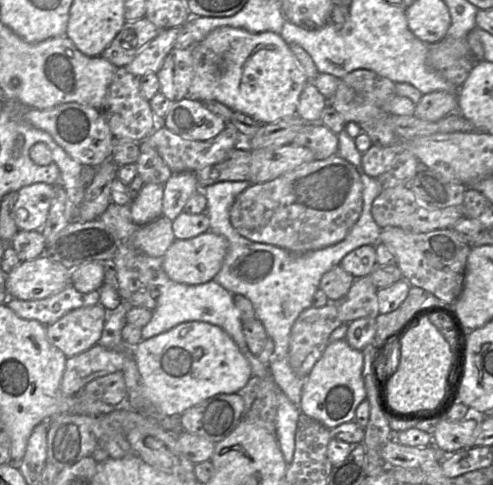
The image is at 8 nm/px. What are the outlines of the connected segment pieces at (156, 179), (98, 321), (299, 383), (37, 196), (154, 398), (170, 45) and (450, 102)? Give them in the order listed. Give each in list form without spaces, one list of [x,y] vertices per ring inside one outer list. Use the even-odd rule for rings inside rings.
[[[141,141],[139,146],[137,175],[144,186],[130,204],[130,215],[137,226],[144,226],[162,216],[164,185],[173,172],[147,141]]]
[[[98,304],[72,310],[46,326],[47,339],[67,358],[76,356],[99,343],[107,315]]]
[[[346,127],[338,134],[337,154],[350,162],[358,171],[363,184],[363,208],[361,215],[346,237],[339,243],[305,253],[294,253],[274,245],[256,243],[241,236],[230,222],[230,210],[238,197],[251,183],[249,181],[224,181],[212,184],[203,191],[206,200],[206,214],[210,221],[209,232],[223,236],[228,241],[228,251],[222,267],[213,279],[231,294],[240,294],[251,301],[256,318],[265,327],[267,338],[274,341],[274,351],[268,367],[275,383],[281,391],[300,409],[302,388],[306,378],[297,376],[288,360],[288,347],[291,328],[304,310],[312,307],[315,292],[319,289],[322,276],[339,266],[342,259],[351,251],[379,242],[381,228],[372,217],[371,209],[375,198],[382,192],[378,181],[368,176],[362,168],[362,154],[355,144],[355,131]]]
[[[34,183],[17,191],[13,219],[20,231],[41,230],[55,197],[54,185]]]
[[[202,321],[182,323],[173,329],[142,340],[132,349],[141,378],[142,396],[160,414],[181,416],[186,410],[219,394],[240,393],[252,377],[252,369],[233,339],[220,327]]]
[[[169,28],[152,39],[125,68],[128,72],[141,77],[148,73],[157,73],[168,53],[175,48],[180,28]]]
[[[436,91],[422,96],[416,104],[413,116],[425,121],[437,122],[457,110],[456,93]]]

